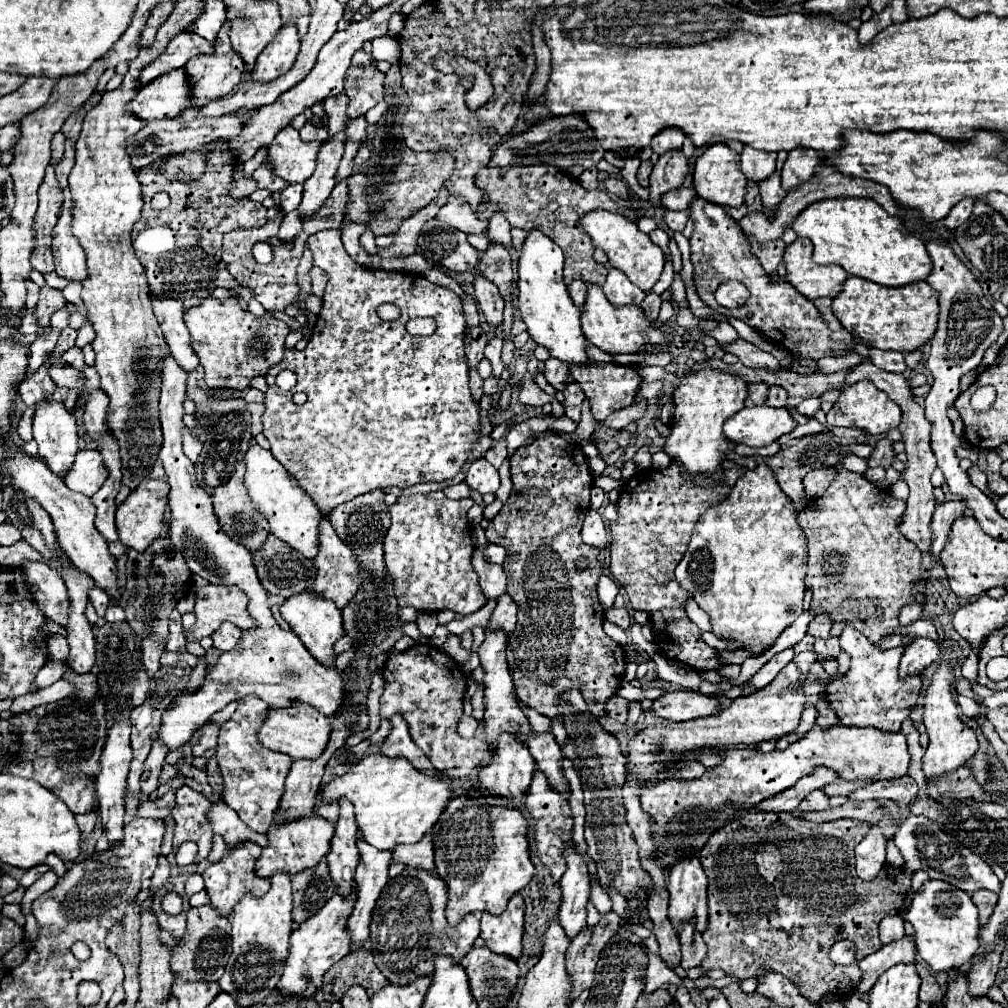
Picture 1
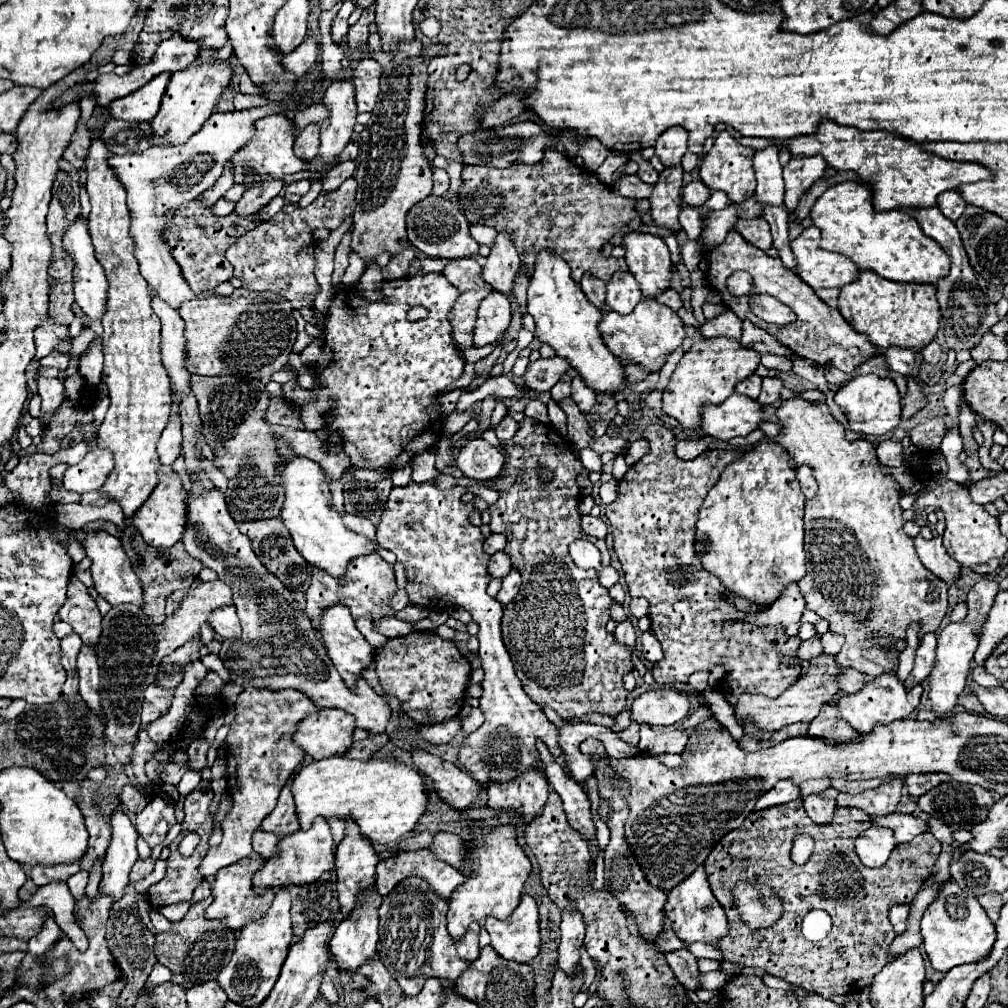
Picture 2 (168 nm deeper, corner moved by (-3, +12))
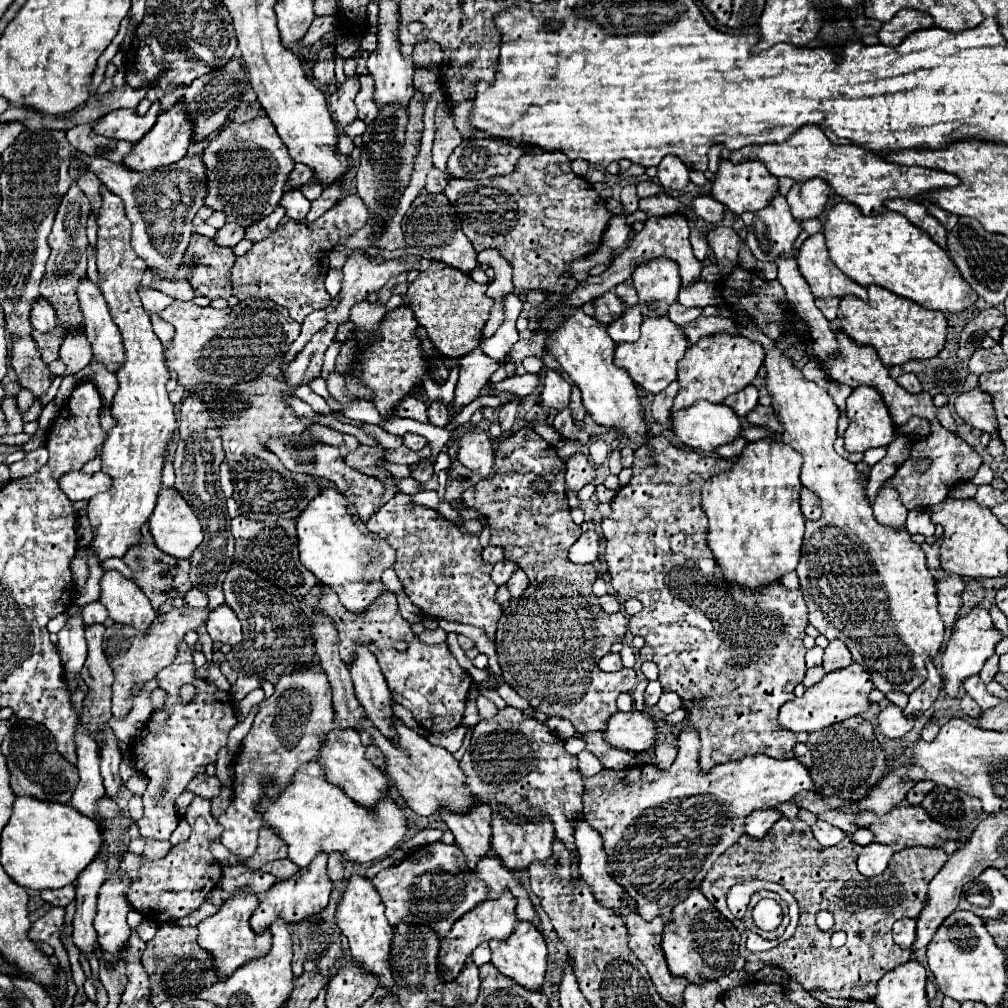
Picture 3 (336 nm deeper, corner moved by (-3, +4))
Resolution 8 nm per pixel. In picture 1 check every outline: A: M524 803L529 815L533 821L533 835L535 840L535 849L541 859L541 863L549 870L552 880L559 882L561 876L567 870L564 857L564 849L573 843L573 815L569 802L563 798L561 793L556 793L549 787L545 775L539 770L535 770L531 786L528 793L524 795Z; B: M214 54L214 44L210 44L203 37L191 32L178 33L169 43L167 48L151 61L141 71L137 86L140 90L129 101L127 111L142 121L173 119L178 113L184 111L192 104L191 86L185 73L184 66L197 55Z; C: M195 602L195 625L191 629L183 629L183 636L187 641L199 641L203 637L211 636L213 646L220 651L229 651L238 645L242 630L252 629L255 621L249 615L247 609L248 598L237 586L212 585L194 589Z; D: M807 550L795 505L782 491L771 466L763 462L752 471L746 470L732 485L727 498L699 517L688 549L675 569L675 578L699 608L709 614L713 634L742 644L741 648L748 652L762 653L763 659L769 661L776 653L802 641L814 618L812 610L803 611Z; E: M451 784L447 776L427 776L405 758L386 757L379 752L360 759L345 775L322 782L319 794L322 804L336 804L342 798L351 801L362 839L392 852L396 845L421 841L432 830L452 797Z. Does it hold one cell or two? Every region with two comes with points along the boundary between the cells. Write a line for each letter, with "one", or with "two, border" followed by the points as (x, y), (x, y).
A: one
B: two, border (183, 68), (169, 70), (150, 80), (140, 88)
C: two, border (241, 630), (232, 622), (224, 621), (209, 635)
D: two, border (804, 613), (772, 645), (761, 652)
E: one

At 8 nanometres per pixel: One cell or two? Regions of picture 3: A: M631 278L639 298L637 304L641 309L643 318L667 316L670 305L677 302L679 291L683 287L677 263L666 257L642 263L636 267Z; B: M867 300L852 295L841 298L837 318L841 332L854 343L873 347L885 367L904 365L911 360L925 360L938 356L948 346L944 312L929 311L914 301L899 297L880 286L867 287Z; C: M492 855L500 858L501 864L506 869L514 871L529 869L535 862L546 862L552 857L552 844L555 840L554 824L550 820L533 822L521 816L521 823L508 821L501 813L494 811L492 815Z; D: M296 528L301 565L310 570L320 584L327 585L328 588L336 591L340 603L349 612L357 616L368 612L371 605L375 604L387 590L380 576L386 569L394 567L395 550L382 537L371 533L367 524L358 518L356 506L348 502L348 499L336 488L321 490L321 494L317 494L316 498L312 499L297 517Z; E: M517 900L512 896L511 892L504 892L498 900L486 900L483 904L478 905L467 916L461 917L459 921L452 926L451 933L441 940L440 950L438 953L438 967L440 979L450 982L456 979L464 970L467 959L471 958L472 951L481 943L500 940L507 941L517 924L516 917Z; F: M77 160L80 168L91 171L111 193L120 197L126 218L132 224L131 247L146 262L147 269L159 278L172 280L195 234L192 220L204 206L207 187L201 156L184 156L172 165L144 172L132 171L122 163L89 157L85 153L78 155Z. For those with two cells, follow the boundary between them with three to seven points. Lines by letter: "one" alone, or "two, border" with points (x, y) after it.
A: one
B: one
C: one
D: one
E: one
F: one

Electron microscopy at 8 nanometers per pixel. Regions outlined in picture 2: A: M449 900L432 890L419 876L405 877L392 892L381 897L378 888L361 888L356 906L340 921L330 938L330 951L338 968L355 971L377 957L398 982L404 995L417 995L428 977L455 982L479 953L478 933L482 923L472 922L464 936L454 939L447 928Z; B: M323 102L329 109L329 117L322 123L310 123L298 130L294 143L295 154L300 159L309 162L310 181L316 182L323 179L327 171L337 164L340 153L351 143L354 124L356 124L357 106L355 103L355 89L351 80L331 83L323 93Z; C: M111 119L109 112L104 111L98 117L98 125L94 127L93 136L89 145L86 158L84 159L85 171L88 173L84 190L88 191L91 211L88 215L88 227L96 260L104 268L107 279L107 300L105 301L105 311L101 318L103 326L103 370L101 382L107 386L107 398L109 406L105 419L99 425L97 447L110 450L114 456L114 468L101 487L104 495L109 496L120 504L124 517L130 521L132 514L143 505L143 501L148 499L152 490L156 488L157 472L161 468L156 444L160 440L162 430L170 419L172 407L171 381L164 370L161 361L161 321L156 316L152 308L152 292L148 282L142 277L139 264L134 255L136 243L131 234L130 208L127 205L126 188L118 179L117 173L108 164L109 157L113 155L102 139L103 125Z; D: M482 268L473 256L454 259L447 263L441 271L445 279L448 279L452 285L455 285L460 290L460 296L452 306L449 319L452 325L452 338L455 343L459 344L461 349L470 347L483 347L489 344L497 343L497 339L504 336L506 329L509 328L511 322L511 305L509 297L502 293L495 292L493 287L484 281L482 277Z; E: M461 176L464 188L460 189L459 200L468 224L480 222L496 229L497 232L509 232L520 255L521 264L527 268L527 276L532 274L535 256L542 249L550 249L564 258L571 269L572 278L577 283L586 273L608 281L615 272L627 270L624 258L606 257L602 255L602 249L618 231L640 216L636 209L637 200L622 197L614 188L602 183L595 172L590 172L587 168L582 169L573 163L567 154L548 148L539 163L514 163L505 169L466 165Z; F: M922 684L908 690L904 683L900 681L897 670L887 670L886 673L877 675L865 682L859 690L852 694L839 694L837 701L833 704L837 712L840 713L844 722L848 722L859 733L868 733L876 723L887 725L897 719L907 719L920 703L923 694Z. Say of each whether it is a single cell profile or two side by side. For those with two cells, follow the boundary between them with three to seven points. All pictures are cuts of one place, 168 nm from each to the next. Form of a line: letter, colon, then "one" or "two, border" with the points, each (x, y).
A: two, border (383, 898), (378, 907), (376, 956)
B: two, border (320, 125), (319, 145), (309, 162)
C: one
D: two, border (493, 291), (479, 303), (476, 312), (477, 318), (473, 328), (473, 346)
E: one
F: one

